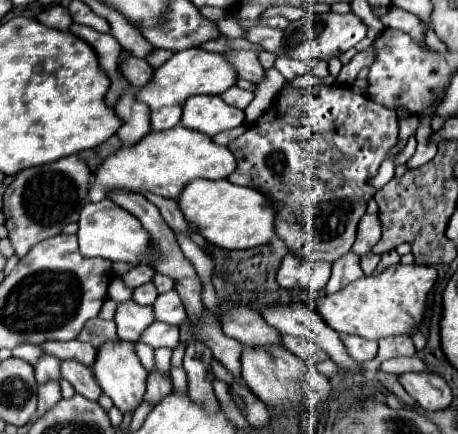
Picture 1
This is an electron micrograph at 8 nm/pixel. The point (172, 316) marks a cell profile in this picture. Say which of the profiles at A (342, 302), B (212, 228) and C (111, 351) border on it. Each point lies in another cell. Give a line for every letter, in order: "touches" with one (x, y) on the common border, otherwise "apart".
A: apart
B: apart
C: apart

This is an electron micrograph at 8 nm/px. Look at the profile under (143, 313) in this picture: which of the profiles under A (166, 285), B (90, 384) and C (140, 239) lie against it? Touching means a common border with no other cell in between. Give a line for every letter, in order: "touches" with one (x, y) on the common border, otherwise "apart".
A: apart
B: apart
C: apart

